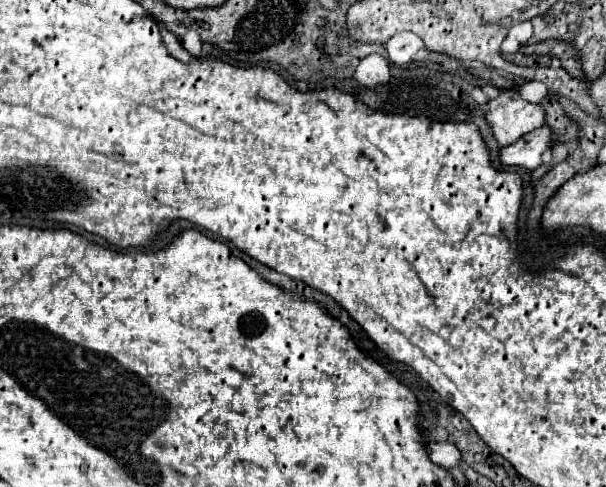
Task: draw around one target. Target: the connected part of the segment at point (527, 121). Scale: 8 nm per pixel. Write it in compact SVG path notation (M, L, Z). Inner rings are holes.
M515 88L501 90L497 98L485 104L483 110L501 148L545 124L543 106L523 100Z

